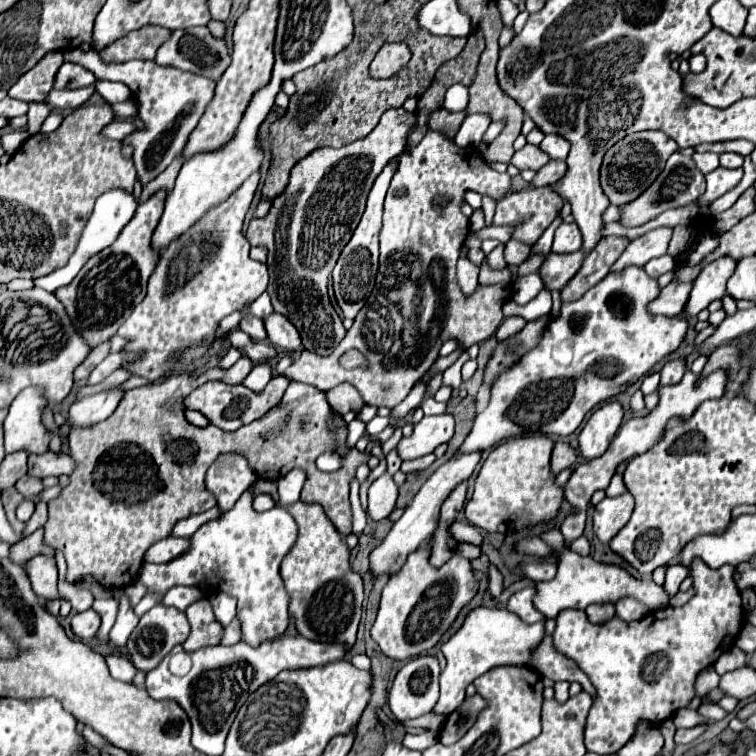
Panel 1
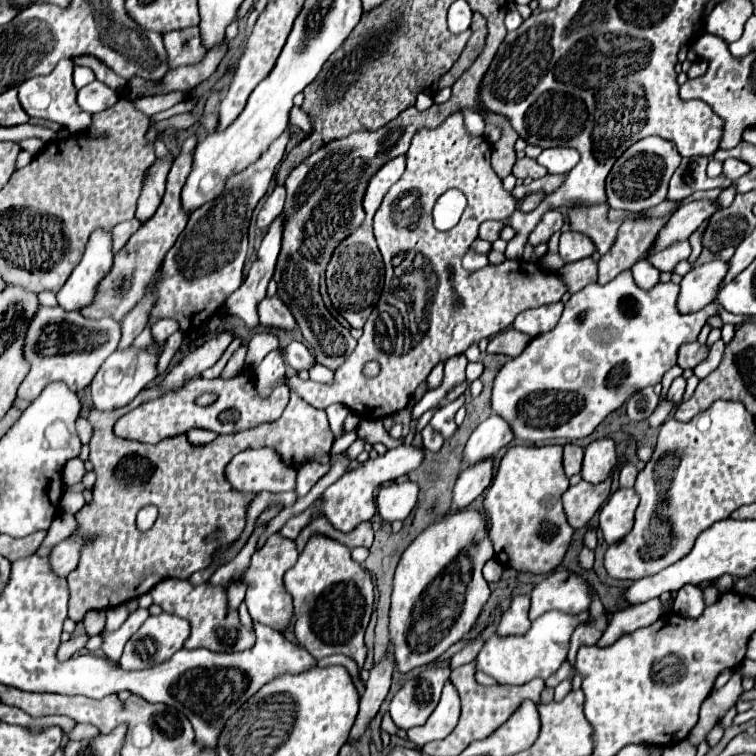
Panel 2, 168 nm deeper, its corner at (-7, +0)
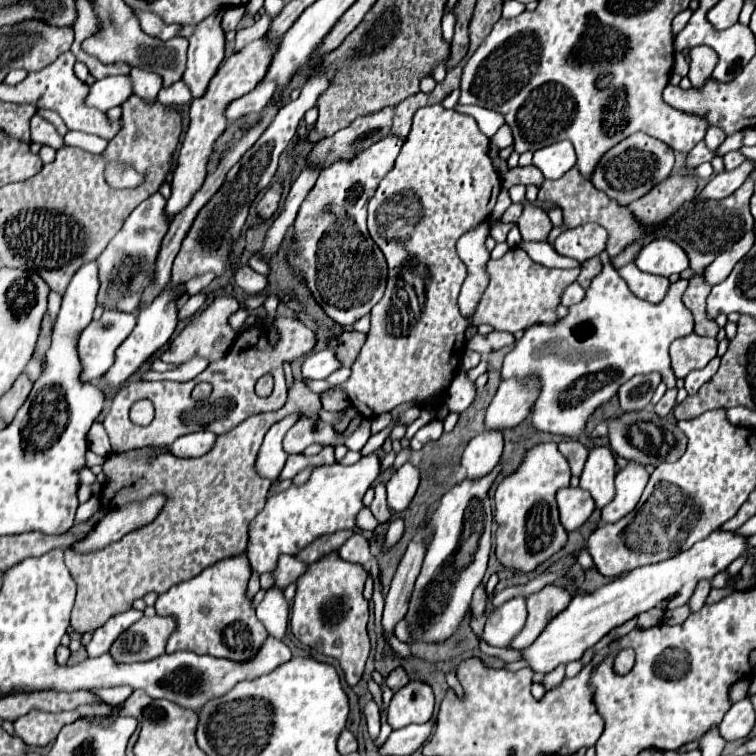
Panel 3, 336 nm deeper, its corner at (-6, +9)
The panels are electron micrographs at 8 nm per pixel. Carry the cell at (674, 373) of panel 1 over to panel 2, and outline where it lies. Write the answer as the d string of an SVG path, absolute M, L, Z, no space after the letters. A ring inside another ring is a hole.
M684 377L674 379L674 383L672 383L672 385L670 385L670 389L668 389L668 401L672 401L674 405L678 405L678 403L682 401L684 387L686 387L686 379L684 379Z

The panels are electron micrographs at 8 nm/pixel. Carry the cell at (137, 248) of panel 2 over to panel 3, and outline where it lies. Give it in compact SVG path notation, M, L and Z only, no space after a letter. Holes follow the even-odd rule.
M255 40L249 46L245 46L241 52L233 54L229 60L225 60L217 74L211 78L205 94L201 98L193 98L191 100L191 108L189 108L189 130L183 138L179 156L177 156L177 168L173 172L173 180L171 180L171 196L165 204L165 216L167 220L171 220L175 214L179 214L187 202L191 202L191 198L195 196L195 192L203 186L205 176L207 176L207 154L211 154L211 144L215 144L215 138L219 138L219 134L225 130L227 120L223 118L223 106L227 106L227 102L241 98L243 94L247 94L251 88L255 88L263 76L267 66L271 64L271 54L275 52L277 42L273 44L265 44L265 40Z

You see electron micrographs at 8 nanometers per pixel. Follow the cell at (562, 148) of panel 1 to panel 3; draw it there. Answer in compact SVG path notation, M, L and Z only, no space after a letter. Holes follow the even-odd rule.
M561 140L551 146L545 146L533 154L533 164L543 172L545 178L559 178L569 168L575 166L575 148L571 142Z

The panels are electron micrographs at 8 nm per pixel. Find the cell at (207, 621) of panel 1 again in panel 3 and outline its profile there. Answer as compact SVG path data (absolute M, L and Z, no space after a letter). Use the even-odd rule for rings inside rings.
M247 550L219 560L205 568L199 576L171 586L167 592L157 596L157 614L173 614L177 628L167 642L167 650L191 650L195 654L211 654L217 658L251 658L255 648L263 644L267 636L265 626L257 620L251 600L245 596L247 582L251 578L251 564Z

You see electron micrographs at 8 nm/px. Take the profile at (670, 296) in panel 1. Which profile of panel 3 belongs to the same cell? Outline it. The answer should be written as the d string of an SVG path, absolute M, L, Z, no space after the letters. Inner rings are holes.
M747 232L739 242L735 242L729 250L721 252L705 270L703 270L703 280L711 286L723 282L727 278L727 274L731 274L733 266L751 250L751 246L755 244L753 232Z

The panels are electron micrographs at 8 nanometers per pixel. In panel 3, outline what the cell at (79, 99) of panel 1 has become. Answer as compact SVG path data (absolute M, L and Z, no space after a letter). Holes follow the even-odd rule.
M109 76L103 80L97 80L89 86L89 94L85 98L85 104L91 108L97 108L101 112L107 112L113 106L119 106L131 96L131 82L129 76Z

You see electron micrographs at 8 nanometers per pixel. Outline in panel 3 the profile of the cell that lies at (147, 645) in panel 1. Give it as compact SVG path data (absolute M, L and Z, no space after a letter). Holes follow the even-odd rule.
M143 616L113 642L111 654L113 658L119 658L119 662L143 662L157 658L165 652L175 626L177 620L173 616Z

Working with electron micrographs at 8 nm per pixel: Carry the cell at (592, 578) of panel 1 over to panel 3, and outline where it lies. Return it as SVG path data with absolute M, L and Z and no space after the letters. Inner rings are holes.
M547 584L539 592L527 596L527 612L529 612L529 618L527 618L525 628L511 642L511 648L521 650L521 648L529 646L543 632L543 626L555 614L559 614L559 610L563 610L571 602L571 598L573 598L571 592L567 592L565 588L555 586L555 584Z

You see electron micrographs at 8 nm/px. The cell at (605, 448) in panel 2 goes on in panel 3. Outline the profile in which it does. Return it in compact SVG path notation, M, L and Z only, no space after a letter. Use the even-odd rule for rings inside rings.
M597 446L589 452L585 468L581 472L579 486L587 490L593 498L597 508L603 508L605 502L611 502L615 496L615 456L607 446Z

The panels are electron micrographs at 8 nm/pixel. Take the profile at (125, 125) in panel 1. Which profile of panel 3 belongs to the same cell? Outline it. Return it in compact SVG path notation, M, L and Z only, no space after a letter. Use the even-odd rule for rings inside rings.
M261 82L257 84L255 90L251 90L249 94L237 98L235 102L229 102L227 108L225 108L225 118L227 122L235 122L239 116L243 114L257 114L263 110L263 106L269 102L269 98L273 96L275 92L275 84L273 82Z

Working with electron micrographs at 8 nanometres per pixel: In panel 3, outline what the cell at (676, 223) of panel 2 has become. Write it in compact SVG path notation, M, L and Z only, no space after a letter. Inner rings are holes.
M747 160L747 162L743 162L739 168L735 168L731 172L721 172L721 174L713 176L713 180L701 190L699 198L701 200L721 200L721 198L727 198L729 194L733 194L745 182L745 178L751 172L751 166L753 166L753 162Z

